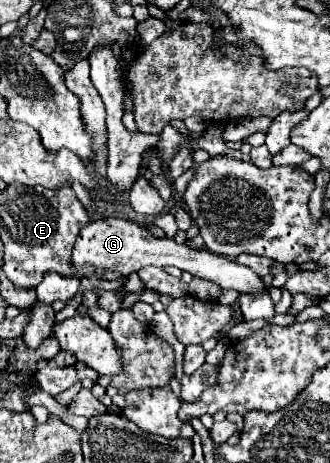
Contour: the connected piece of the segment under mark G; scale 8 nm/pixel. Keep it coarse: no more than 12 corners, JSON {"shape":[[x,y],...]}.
{"shape":[[127,219],[93,221],[73,245],[77,275],[121,279],[175,265],[221,289],[255,293],[249,267]]}

